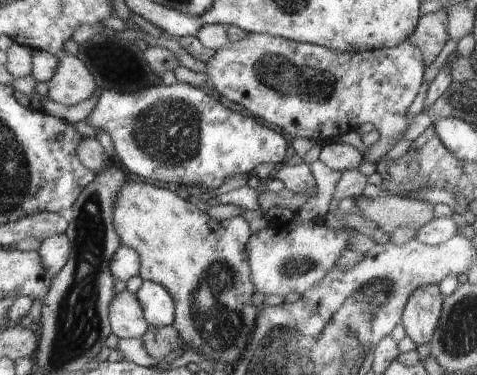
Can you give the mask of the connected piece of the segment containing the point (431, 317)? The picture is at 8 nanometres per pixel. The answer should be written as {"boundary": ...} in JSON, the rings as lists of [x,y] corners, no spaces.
{"boundary":[[[438,285],[420,287],[409,296],[402,313],[402,324],[417,347],[432,340],[440,322],[444,298]]]}

